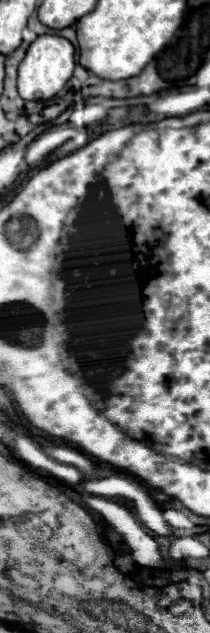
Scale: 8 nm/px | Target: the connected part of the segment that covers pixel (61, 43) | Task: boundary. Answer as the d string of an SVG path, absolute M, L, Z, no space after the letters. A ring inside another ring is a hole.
M40 35L30 43L26 57L18 67L18 93L22 99L50 99L54 97L74 73L74 45L60 35Z

